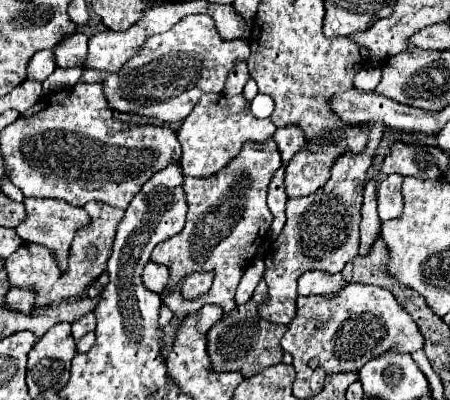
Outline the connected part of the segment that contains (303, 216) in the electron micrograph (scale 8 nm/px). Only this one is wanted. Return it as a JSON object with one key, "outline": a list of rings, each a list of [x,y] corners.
{"outline":[[[370,126],[370,142],[368,150],[358,156],[338,158],[332,166],[330,182],[318,190],[318,194],[310,194],[306,198],[288,198],[286,206],[286,226],[282,234],[274,240],[270,252],[264,256],[264,280],[268,284],[268,298],[258,306],[258,316],[276,322],[288,324],[292,322],[292,314],[296,310],[296,278],[308,270],[322,270],[328,274],[340,272],[346,262],[350,262],[358,254],[358,224],[360,224],[360,208],[362,208],[362,192],[366,182],[368,166],[372,164],[372,154],[380,144],[382,126]]]}

